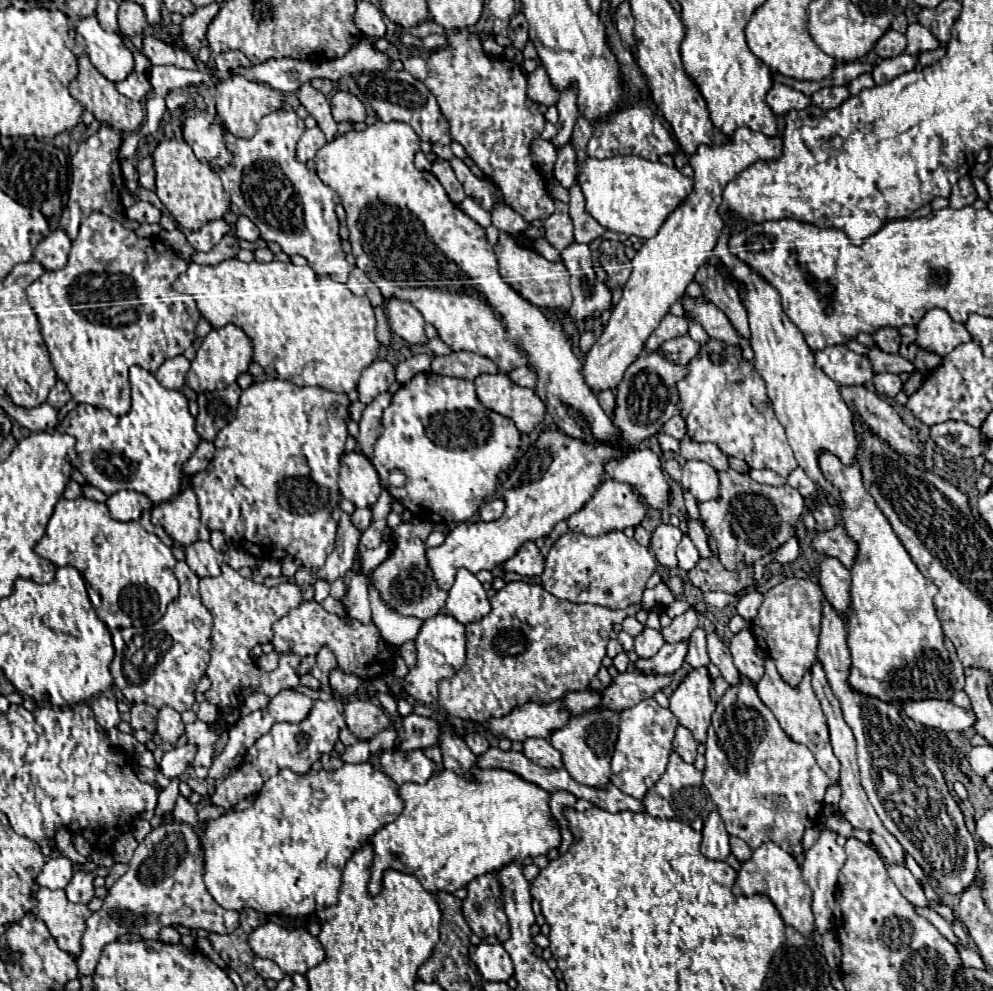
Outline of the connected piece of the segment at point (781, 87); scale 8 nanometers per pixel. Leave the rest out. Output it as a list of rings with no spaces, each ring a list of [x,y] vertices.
[[[777,82],[767,92],[765,102],[769,104],[769,108],[773,110],[775,116],[783,116],[791,110],[803,110],[811,104],[811,100],[805,94],[801,94],[799,90],[791,88],[791,86],[785,86],[785,84],[777,84]]]

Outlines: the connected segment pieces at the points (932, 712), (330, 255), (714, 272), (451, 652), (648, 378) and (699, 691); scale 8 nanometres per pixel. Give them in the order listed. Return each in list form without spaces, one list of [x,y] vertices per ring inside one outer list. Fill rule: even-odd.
[[[925,698],[921,702],[917,700],[899,702],[899,706],[911,720],[943,732],[951,732],[951,730],[963,732],[975,724],[975,714],[971,710],[957,708],[949,700]]]
[[[279,108],[259,122],[259,130],[251,140],[241,140],[223,128],[225,148],[233,154],[233,162],[217,168],[223,188],[231,194],[231,202],[247,216],[267,242],[277,242],[285,254],[301,254],[317,274],[327,274],[337,282],[347,282],[353,266],[345,260],[339,238],[339,220],[335,206],[339,196],[303,162],[297,162],[295,148],[305,130],[303,120],[291,108]]]
[[[705,264],[699,268],[695,280],[701,284],[703,296],[707,300],[711,300],[717,308],[721,308],[727,318],[731,320],[731,324],[735,326],[735,330],[749,340],[751,332],[749,332],[749,322],[747,322],[747,310],[745,304],[739,296],[739,290],[735,286],[731,286],[723,274],[717,270],[715,264]]]
[[[437,614],[423,622],[417,644],[417,666],[405,676],[405,690],[419,704],[433,704],[437,700],[437,684],[443,678],[451,678],[465,664],[465,626],[457,622],[451,614]]]
[[[651,352],[645,356],[639,356],[625,372],[623,380],[619,382],[615,396],[617,396],[617,408],[613,414],[613,424],[621,430],[621,446],[623,450],[629,450],[633,446],[639,446],[641,440],[657,434],[661,426],[679,414],[677,410],[677,382],[685,378],[687,368],[679,364],[667,362],[659,352]]]
[[[695,668],[687,674],[687,678],[669,698],[669,710],[677,716],[681,726],[691,730],[697,742],[705,742],[705,734],[711,724],[711,714],[715,710],[715,702],[711,700],[709,692],[711,676],[707,668]]]

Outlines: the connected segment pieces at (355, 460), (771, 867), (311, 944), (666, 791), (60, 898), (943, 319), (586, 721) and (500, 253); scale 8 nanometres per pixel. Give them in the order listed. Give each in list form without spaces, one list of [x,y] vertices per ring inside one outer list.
[[[353,450],[341,456],[339,490],[357,508],[371,508],[377,502],[381,494],[379,474],[365,454]]]
[[[767,842],[763,846],[759,846],[757,850],[753,850],[751,860],[741,864],[741,870],[739,870],[739,876],[735,882],[735,892],[743,894],[743,896],[753,896],[753,894],[767,896],[779,910],[783,922],[793,926],[805,938],[813,938],[813,934],[817,932],[815,920],[813,920],[813,910],[811,910],[813,898],[811,898],[809,886],[801,880],[801,868],[791,854],[783,852],[773,842]]]
[[[267,922],[249,934],[249,946],[259,958],[273,960],[285,974],[305,974],[309,968],[321,964],[325,960],[325,950],[321,942],[311,936],[307,930],[287,930],[275,922]]]
[[[677,752],[671,754],[669,770],[647,792],[643,802],[645,802],[645,810],[651,816],[655,816],[655,818],[671,818],[671,820],[679,820],[679,822],[685,822],[685,824],[691,824],[697,818],[705,820],[709,816],[709,812],[715,808],[713,800],[709,798],[709,794],[707,794],[707,790],[703,786],[703,774],[693,764],[683,762]]]
[[[39,888],[37,892],[37,918],[45,922],[57,946],[73,956],[81,954],[81,936],[85,932],[85,920],[91,910],[85,904],[73,904],[63,890]]]
[[[941,308],[929,310],[915,326],[915,330],[917,330],[915,344],[939,356],[947,356],[959,344],[971,340],[971,334],[965,330],[965,326],[961,322],[953,322],[951,316]]]
[[[599,710],[599,712],[587,712],[579,718],[571,718],[563,730],[557,730],[551,734],[549,740],[563,754],[565,770],[579,784],[593,786],[593,788],[601,788],[609,784],[611,756],[617,740],[617,724],[619,724],[619,712]]]
[[[501,232],[495,244],[495,254],[499,260],[499,274],[505,282],[519,292],[525,300],[539,308],[555,308],[559,312],[567,312],[571,308],[571,290],[569,290],[569,272],[563,262],[549,262],[541,254],[531,248],[521,248],[513,234]]]

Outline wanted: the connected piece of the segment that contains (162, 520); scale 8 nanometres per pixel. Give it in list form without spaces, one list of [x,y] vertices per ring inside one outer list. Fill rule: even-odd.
[[[187,486],[181,494],[161,506],[151,510],[151,522],[163,526],[173,542],[181,546],[191,546],[197,540],[209,541],[210,531],[199,522],[199,504],[195,492]]]

